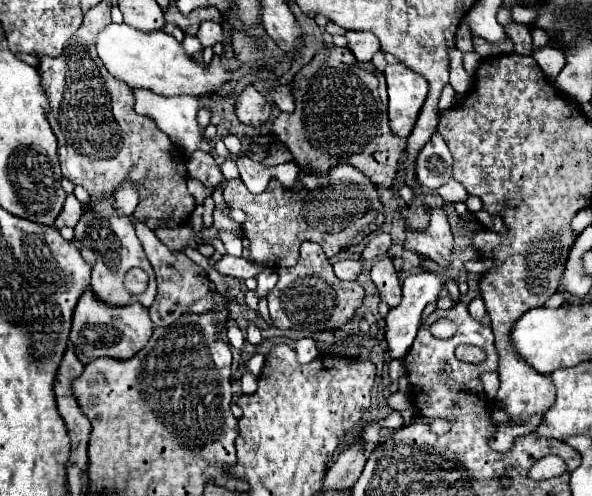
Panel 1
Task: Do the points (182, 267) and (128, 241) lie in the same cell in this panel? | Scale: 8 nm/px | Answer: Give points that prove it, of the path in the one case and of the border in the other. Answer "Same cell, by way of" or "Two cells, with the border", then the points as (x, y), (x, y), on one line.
Two cells, with the border (135, 223), (136, 234), (144, 247), (144, 252), (153, 269)

